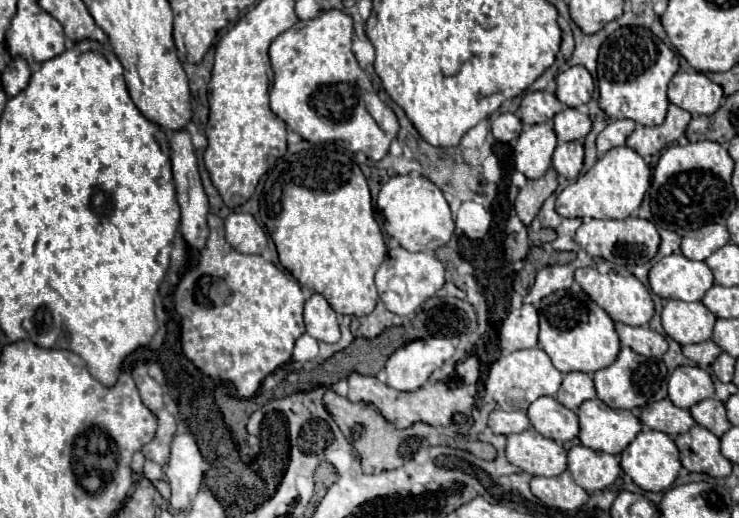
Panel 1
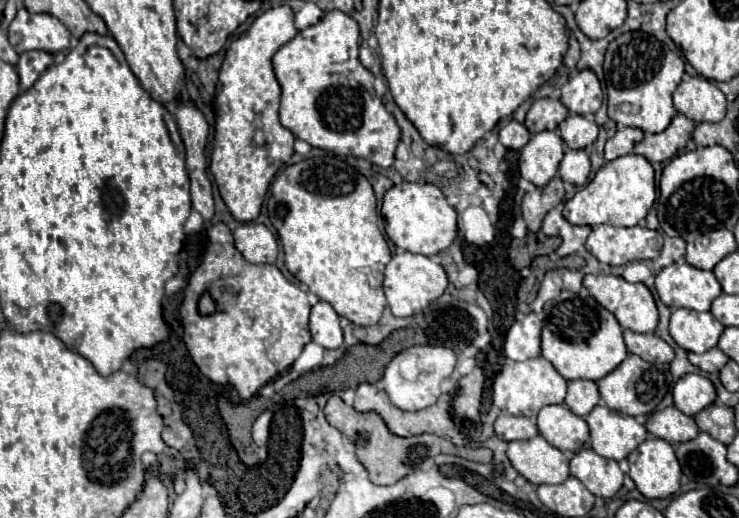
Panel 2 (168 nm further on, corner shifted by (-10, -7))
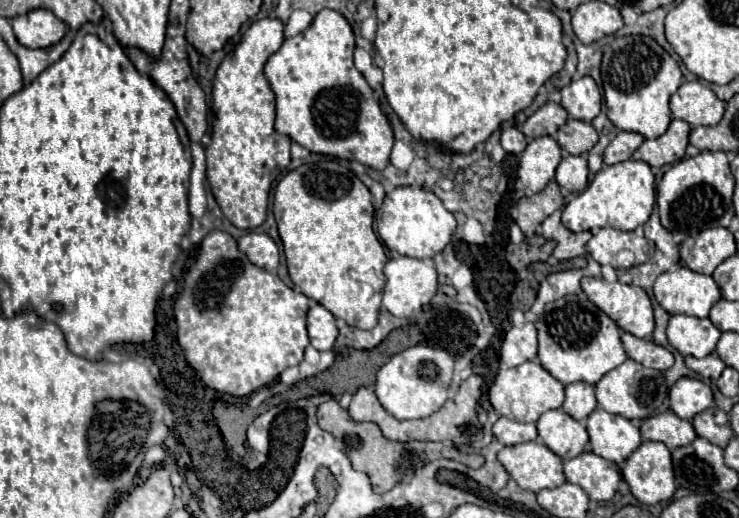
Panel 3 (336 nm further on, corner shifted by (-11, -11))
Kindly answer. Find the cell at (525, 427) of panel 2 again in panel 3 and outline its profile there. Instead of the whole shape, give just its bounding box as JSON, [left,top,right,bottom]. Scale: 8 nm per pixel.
[492,417,538,445]

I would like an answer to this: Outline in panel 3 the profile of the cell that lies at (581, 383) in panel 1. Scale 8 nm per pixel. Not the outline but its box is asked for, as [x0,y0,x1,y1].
[562,383,598,421]

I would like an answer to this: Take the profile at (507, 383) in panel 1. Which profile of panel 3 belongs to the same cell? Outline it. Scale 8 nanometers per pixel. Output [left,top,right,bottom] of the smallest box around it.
[488,349,564,423]

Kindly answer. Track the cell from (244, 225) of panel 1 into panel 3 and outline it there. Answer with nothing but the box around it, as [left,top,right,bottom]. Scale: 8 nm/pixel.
[238,233,280,273]

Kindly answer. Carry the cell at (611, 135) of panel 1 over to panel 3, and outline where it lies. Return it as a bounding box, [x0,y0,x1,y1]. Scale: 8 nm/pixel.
[604,131,644,165]

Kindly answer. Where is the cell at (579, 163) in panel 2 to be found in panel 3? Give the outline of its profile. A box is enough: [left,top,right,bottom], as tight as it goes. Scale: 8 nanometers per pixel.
[556,155,588,191]

